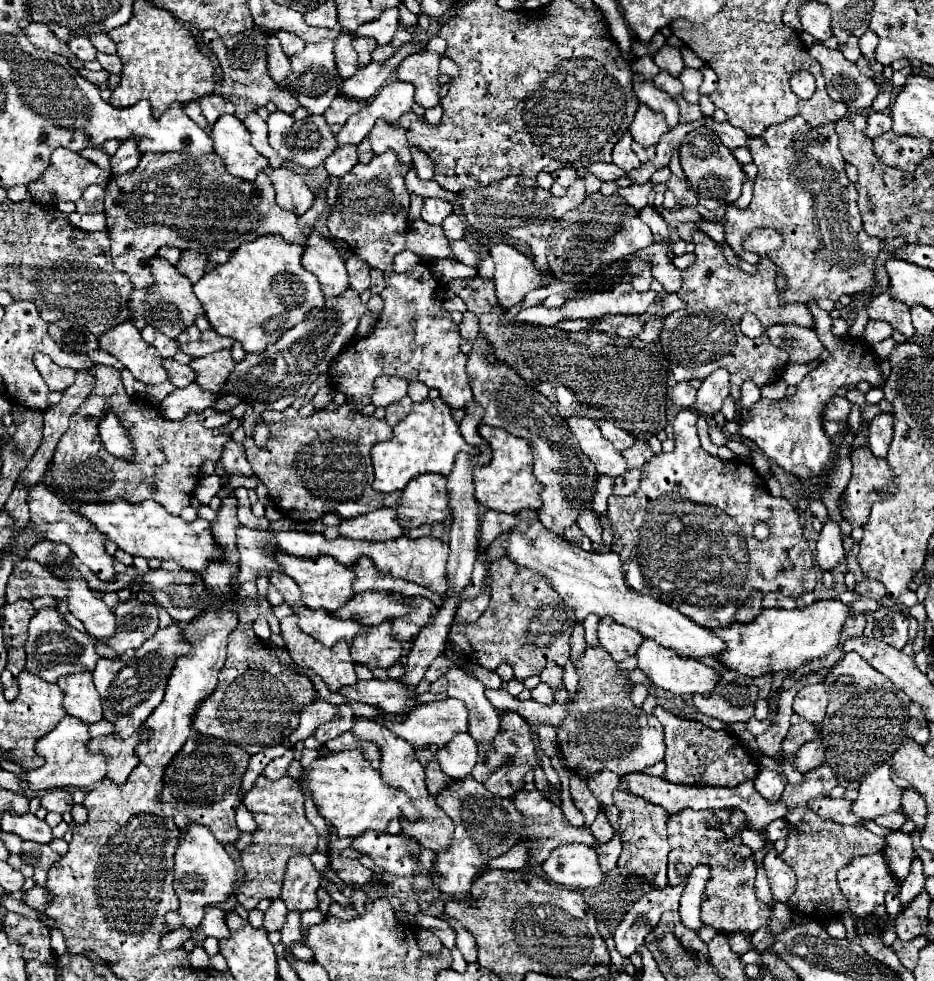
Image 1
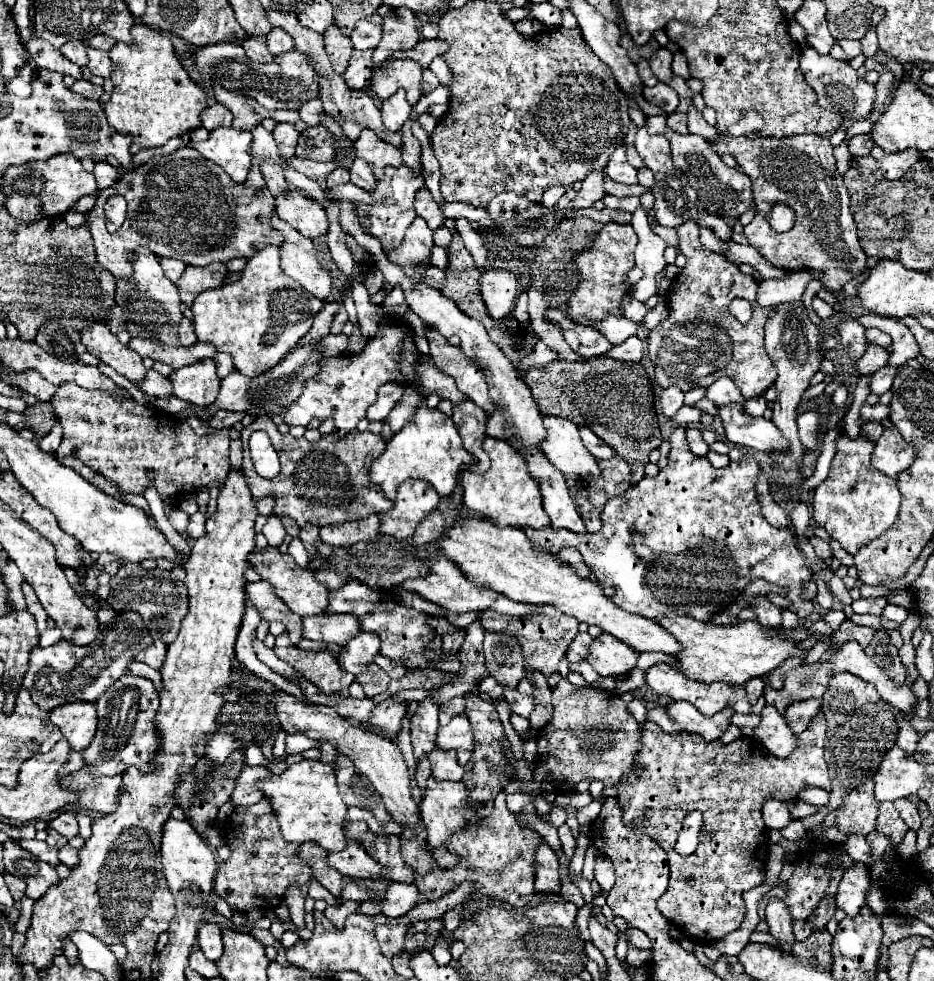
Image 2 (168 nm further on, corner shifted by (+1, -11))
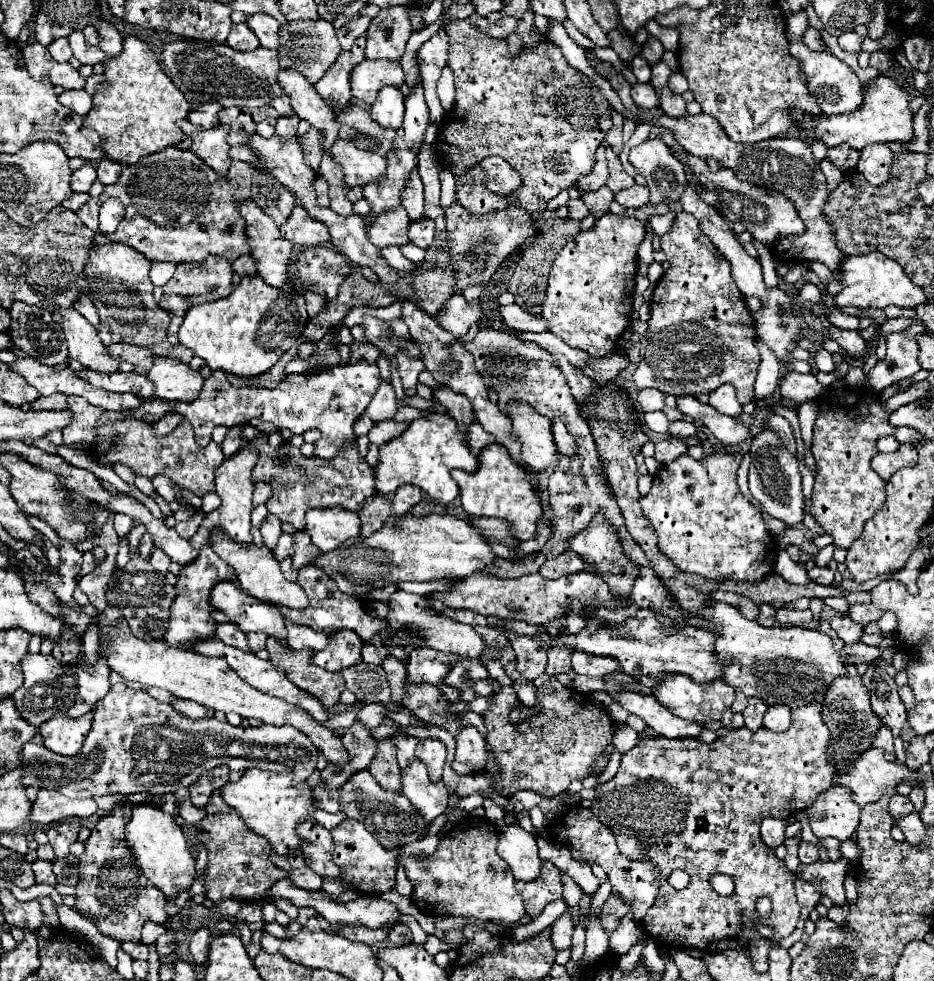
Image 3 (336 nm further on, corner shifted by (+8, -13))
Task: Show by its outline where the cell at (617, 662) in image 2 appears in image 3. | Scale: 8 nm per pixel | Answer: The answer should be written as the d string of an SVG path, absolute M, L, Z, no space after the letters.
M574 651L572 653L572 671L588 677L604 677L608 673L618 671L620 665L616 665L616 659L612 657L594 657L588 653Z

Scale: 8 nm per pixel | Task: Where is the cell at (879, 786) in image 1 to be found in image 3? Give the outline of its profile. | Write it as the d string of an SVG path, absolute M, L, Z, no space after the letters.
M832 785L806 809L806 815L818 839L834 837L846 841L858 827L860 807L850 799L846 787Z

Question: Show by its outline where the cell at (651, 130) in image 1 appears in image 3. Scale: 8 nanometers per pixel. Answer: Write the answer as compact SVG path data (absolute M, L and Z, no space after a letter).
M644 141L630 149L630 165L648 181L650 203L672 203L684 193L684 165L674 157L668 145L660 141Z

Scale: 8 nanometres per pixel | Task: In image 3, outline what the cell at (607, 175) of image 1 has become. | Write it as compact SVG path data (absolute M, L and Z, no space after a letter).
M634 185L632 189L626 189L626 191L616 193L616 201L620 205L624 205L624 207L638 209L638 207L642 207L642 205L646 205L650 201L650 191L648 191L648 187Z

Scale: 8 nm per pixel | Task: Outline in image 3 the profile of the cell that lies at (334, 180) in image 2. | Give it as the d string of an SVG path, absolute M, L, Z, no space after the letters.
M316 177L314 191L316 191L316 199L318 199L320 207L328 207L330 205L330 199L328 199L328 183L322 177Z

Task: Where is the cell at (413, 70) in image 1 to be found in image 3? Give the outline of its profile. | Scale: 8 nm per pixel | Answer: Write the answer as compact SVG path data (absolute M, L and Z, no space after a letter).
M364 59L352 69L352 97L360 103L374 103L380 87L402 87L404 73L398 61L370 61Z

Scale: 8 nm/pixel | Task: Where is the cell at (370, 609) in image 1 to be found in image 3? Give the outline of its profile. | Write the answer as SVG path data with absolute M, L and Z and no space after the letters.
M286 619L286 629L288 629L288 637L286 637L286 647L292 651L300 651L300 649L312 649L312 651L320 651L328 645L330 637L326 631L314 631L310 627L304 625L296 625L290 619Z

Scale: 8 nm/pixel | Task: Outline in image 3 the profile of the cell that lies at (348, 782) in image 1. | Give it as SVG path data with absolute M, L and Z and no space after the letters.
M246 769L242 777L232 783L224 783L220 787L220 795L224 803L230 805L246 823L248 829L252 829L256 835L268 839L270 847L278 855L286 855L292 849L298 849L302 841L296 835L296 825L302 817L310 817L316 811L312 789L308 783L300 783L298 787L290 785L290 773L272 773L262 769Z

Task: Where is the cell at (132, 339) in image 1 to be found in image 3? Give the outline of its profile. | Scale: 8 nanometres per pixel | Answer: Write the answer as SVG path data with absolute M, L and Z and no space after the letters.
M54 307L52 315L66 335L68 355L72 359L80 361L86 369L92 371L100 371L100 373L118 371L118 361L108 355L108 349L98 339L96 329L76 309Z

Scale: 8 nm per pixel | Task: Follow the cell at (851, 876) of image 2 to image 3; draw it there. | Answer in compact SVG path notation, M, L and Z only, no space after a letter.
M842 857L838 861L816 861L810 865L798 865L796 869L796 877L804 879L804 881L812 881L812 879L820 879L822 885L822 895L830 897L836 905L842 905L846 901L844 897L844 877L846 877L846 865L848 861Z

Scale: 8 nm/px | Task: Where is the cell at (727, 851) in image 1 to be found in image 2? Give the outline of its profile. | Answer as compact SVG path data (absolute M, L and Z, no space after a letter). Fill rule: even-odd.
M819 713L815 721L811 721L811 725L799 735L797 749L787 759L779 759L767 753L767 749L763 749L763 745L759 745L755 737L739 737L733 743L723 745L721 739L703 741L703 737L681 731L675 735L667 735L653 721L647 721L643 725L643 739L641 739L643 747L639 751L641 761L635 761L633 773L617 785L619 789L617 799L623 807L625 825L631 825L647 833L667 851L671 877L667 891L657 901L657 907L667 917L669 923L677 925L695 943L713 943L723 935L739 929L745 919L745 901L741 895L763 884L765 869L761 857L767 857L769 853L767 829L761 819L763 801L767 797L775 797L781 801L793 799L803 787L821 787L825 791L831 791L829 767L823 757L827 737L825 731L827 723L823 713ZM693 809L703 809L703 837L699 837L697 851L689 857L683 857L673 849L677 835L681 831L681 821Z

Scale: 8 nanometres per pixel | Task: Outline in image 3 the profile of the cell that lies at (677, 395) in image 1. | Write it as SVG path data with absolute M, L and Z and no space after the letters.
M640 389L638 403L640 403L642 411L660 411L664 407L664 393L654 391L654 389Z

